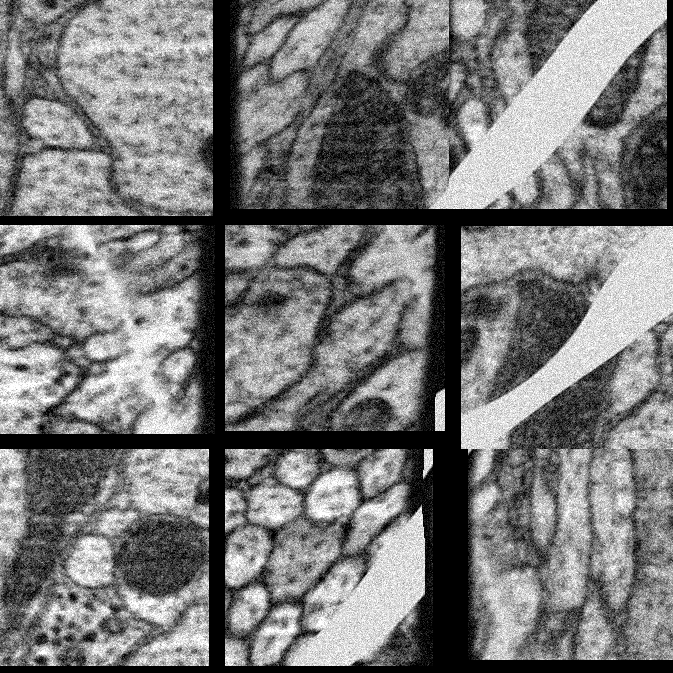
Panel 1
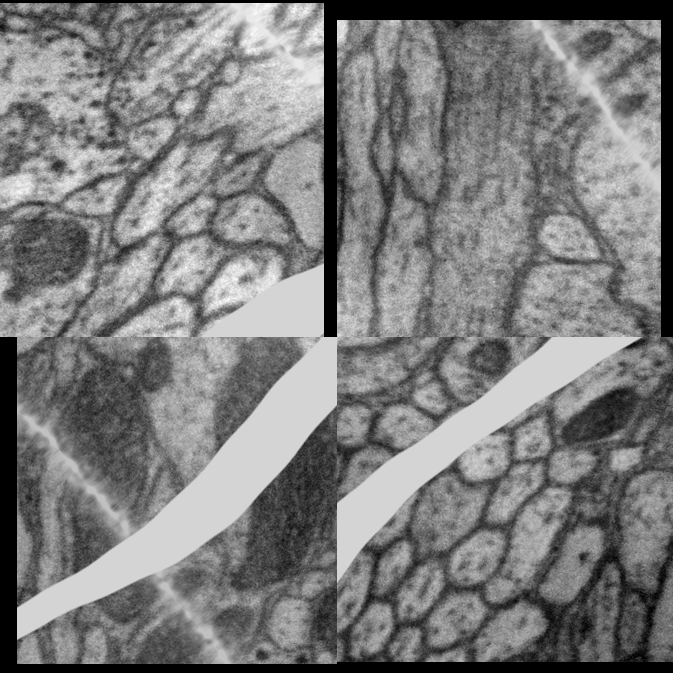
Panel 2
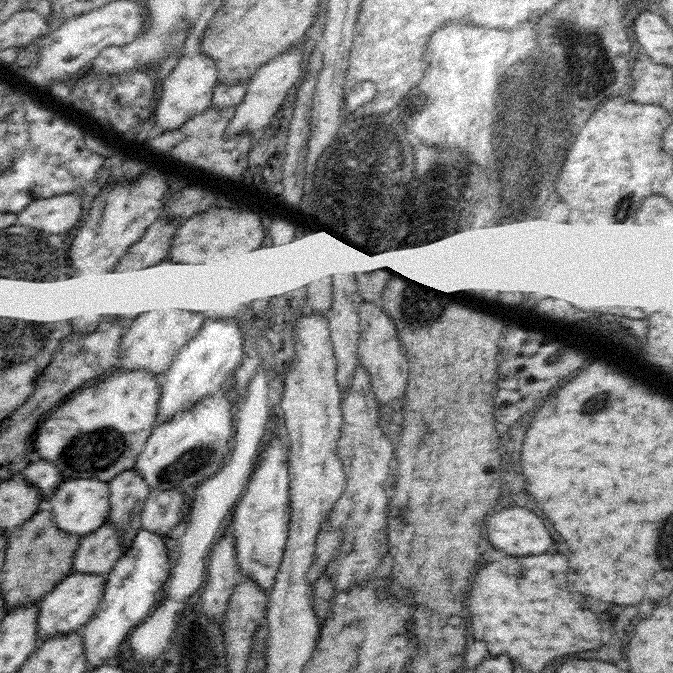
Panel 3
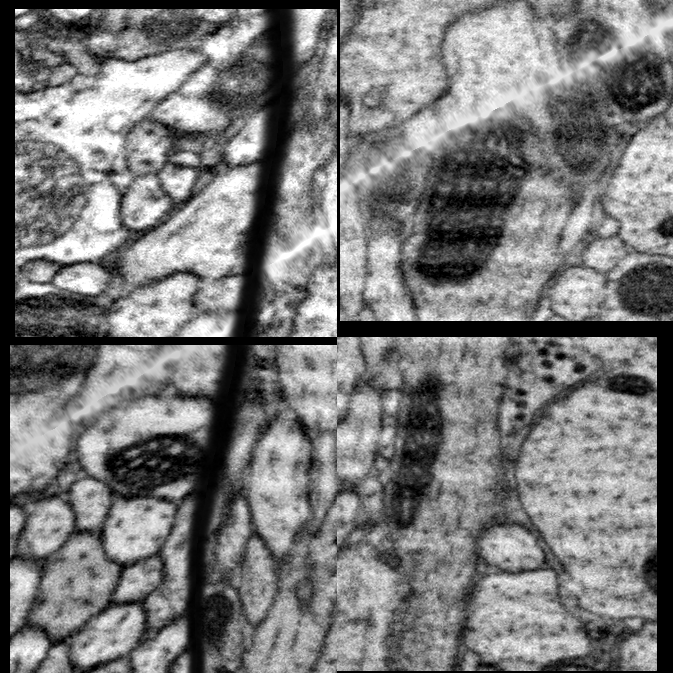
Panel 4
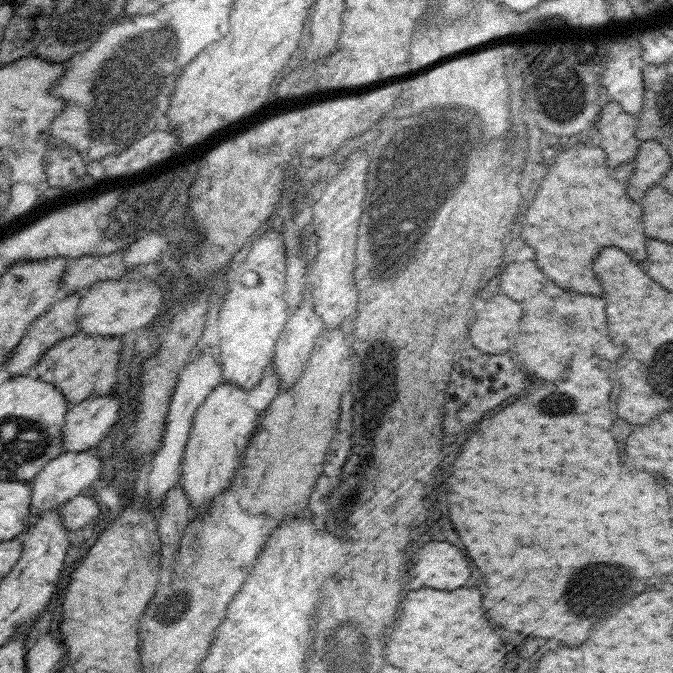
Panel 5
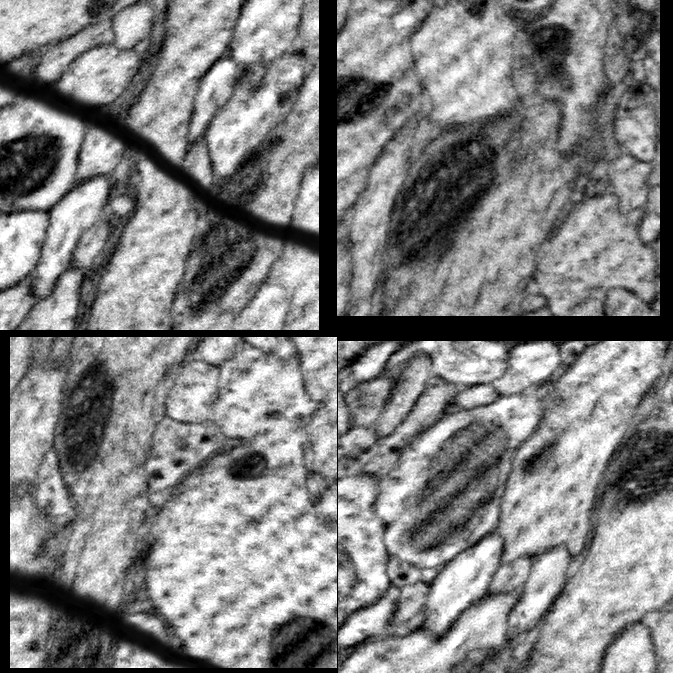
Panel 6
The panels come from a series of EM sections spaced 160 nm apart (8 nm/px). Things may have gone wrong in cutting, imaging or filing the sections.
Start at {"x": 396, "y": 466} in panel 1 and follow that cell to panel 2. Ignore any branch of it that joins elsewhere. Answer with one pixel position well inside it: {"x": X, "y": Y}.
{"x": 532, "y": 441}

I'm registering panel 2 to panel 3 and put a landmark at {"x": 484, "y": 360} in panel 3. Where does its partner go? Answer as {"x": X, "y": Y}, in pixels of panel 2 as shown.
{"x": 529, "y": 47}

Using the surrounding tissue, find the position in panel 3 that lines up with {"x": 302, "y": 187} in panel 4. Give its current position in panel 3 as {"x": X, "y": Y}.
{"x": 278, "y": 176}

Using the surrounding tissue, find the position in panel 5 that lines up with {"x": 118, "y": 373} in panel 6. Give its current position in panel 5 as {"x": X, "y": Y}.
{"x": 415, "y": 307}

